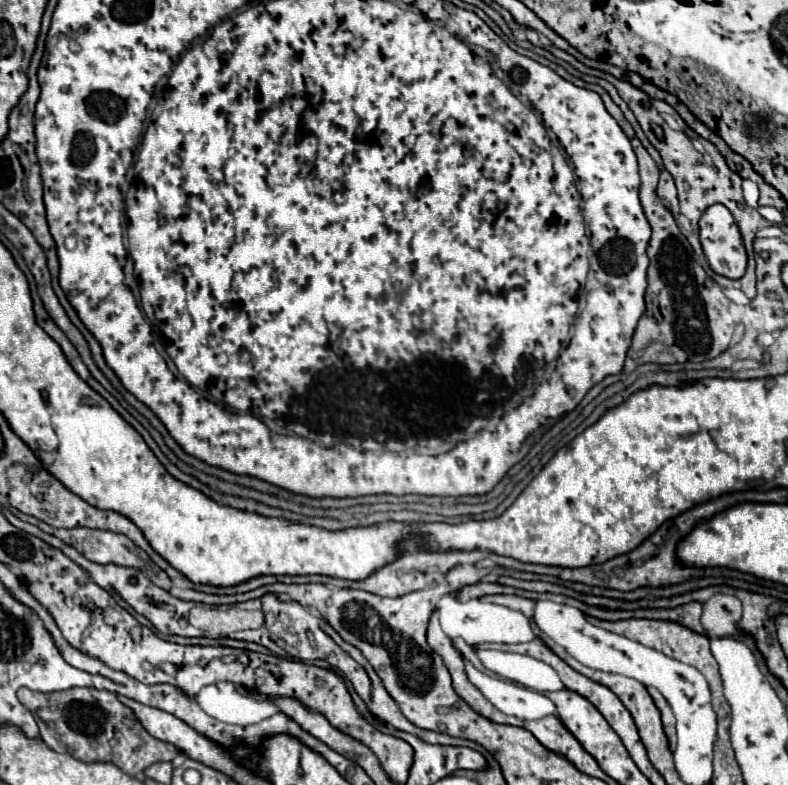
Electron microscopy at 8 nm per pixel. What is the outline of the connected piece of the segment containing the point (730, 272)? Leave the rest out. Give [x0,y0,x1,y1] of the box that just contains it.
[699,205,747,279]

